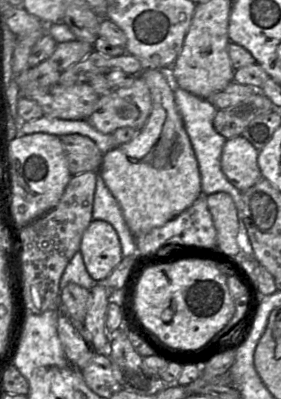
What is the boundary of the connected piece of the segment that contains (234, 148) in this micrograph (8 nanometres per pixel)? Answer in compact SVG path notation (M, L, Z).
M242 135L227 139L221 154L221 169L240 192L244 192L263 177L258 166L259 151Z

